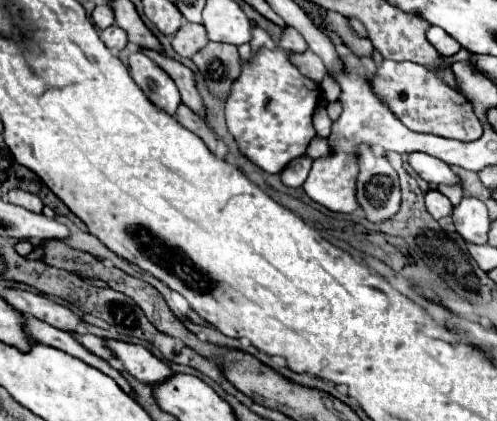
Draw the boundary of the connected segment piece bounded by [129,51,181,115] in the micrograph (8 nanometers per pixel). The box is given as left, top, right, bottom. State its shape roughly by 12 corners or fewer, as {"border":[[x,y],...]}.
{"border":[[141,51],[129,55],[133,81],[153,105],[177,113],[173,79]]}

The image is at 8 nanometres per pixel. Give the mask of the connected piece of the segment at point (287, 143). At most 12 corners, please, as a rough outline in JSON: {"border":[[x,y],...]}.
{"border":[[283,49],[241,65],[227,131],[281,173],[315,137],[319,85]]}

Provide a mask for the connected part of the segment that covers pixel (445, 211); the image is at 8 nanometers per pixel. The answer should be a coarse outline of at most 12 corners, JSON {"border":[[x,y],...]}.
{"border":[[439,191],[425,193],[427,211],[435,217],[451,215],[451,201]]}

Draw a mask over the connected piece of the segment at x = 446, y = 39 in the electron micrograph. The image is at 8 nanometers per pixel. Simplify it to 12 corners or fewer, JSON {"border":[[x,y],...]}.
{"border":[[429,27],[427,41],[445,57],[459,53],[461,45],[445,31]]}

